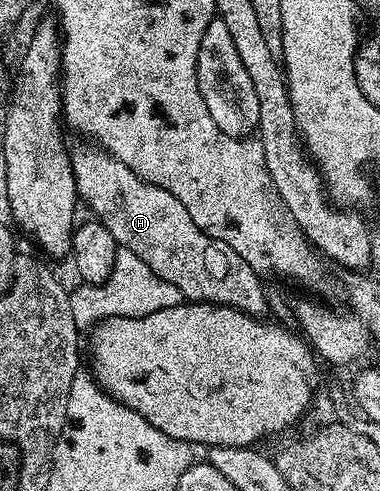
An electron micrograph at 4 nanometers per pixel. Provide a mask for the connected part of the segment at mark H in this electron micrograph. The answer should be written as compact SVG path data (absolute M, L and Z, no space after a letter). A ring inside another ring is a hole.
M73 144L70 149L76 196L83 204L84 201L88 204L88 209L92 212L89 214L101 221L110 235L114 235L119 248L134 251L134 255L141 257L150 271L166 279L166 283L174 283L174 287L178 287L182 297L189 302L229 305L231 309L248 313L257 319L267 314L264 313L268 309L268 297L264 294L265 282L259 273L252 270L250 263L246 263L246 259L242 259L242 255L234 251L234 247L226 247L226 243L206 235L198 227L198 223L190 219L190 211L186 211L186 207L178 203L178 199L174 199L170 191L142 180L133 166L122 163L117 157L111 157L95 144L84 144L88 145Z

